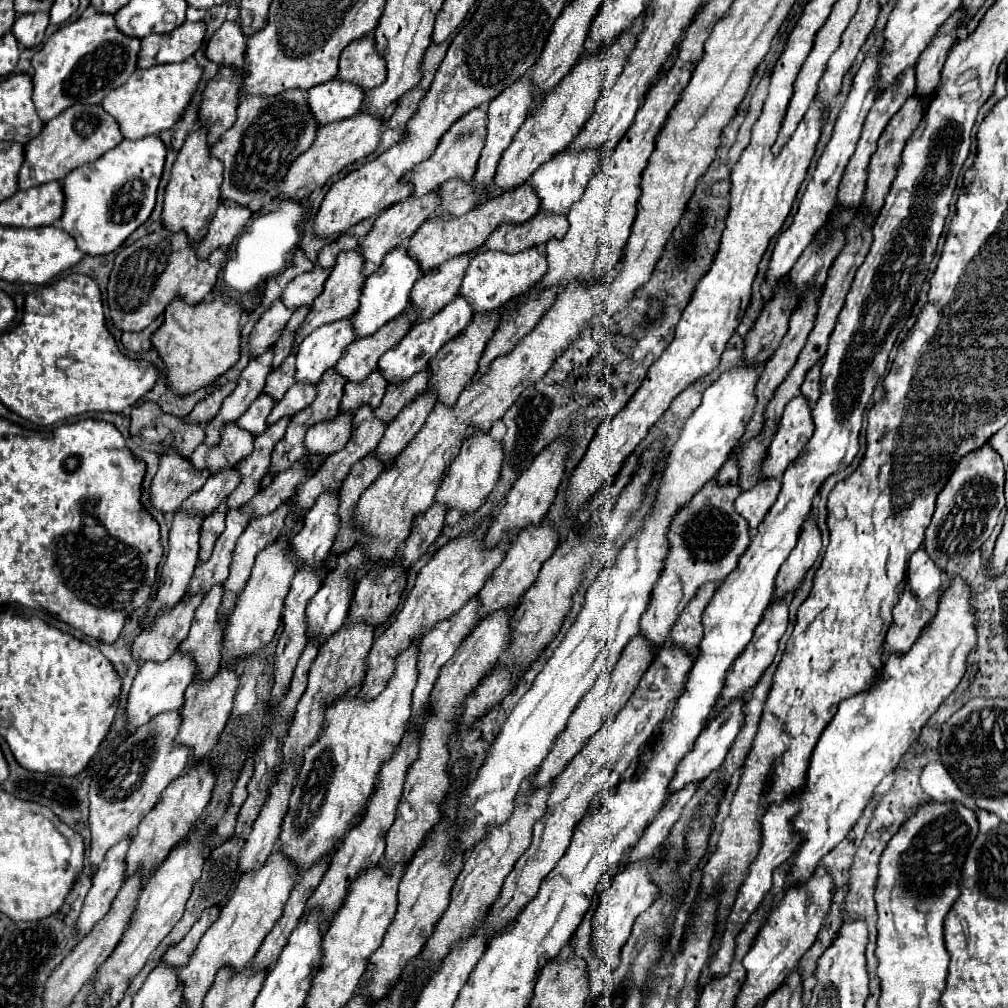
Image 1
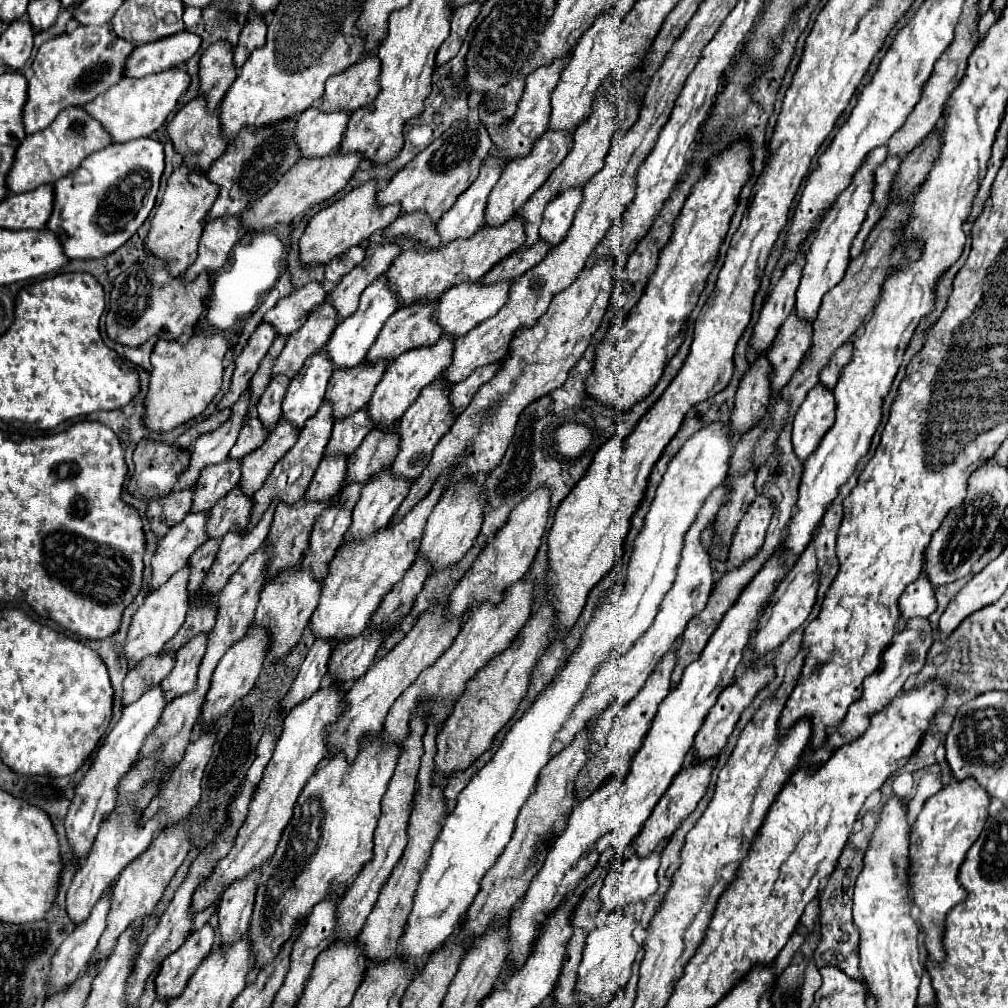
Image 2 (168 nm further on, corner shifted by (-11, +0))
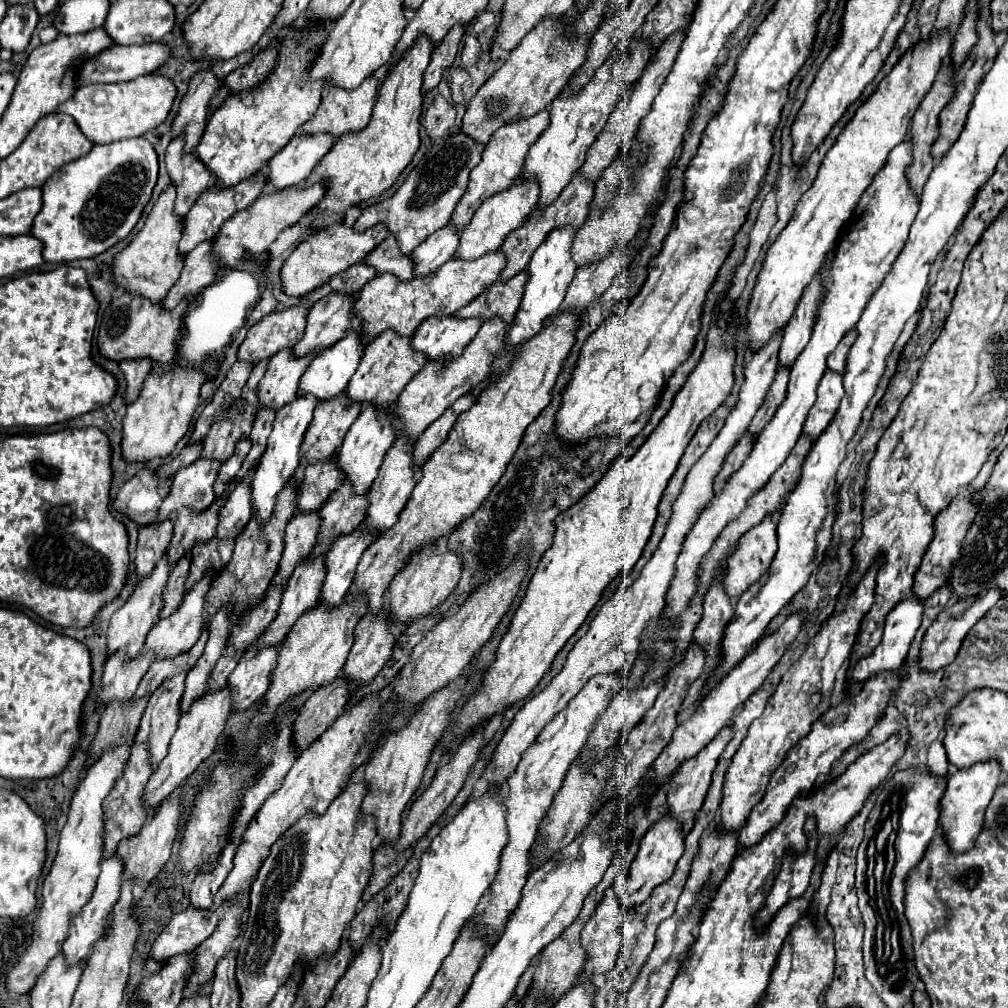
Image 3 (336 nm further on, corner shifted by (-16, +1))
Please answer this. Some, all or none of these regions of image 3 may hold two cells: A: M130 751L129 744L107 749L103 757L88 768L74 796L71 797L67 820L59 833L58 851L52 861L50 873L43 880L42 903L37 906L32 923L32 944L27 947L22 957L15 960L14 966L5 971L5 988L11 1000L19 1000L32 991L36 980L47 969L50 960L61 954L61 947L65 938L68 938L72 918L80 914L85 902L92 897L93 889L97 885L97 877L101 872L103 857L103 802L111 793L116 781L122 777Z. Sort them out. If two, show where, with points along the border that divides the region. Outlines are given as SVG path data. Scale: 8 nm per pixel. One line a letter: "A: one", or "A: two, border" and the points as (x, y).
A: one

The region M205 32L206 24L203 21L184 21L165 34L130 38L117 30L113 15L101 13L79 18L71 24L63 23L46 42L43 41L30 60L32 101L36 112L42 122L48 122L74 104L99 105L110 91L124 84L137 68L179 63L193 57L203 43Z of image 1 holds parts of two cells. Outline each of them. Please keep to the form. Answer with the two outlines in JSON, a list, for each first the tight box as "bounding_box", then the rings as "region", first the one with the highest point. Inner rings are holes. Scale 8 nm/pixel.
[{"bounding_box":[30,13,141,122],"region":[[[94,13],[71,24],[63,23],[30,60],[32,101],[42,122],[53,120],[74,104],[101,104],[110,91],[124,84],[136,71],[140,42],[141,39],[121,34],[110,14]]]},{"bounding_box":[137,21,206,68],"region":[[[184,21],[171,32],[141,38],[137,68],[184,62],[200,48],[205,32],[206,24],[203,21]]]}]

